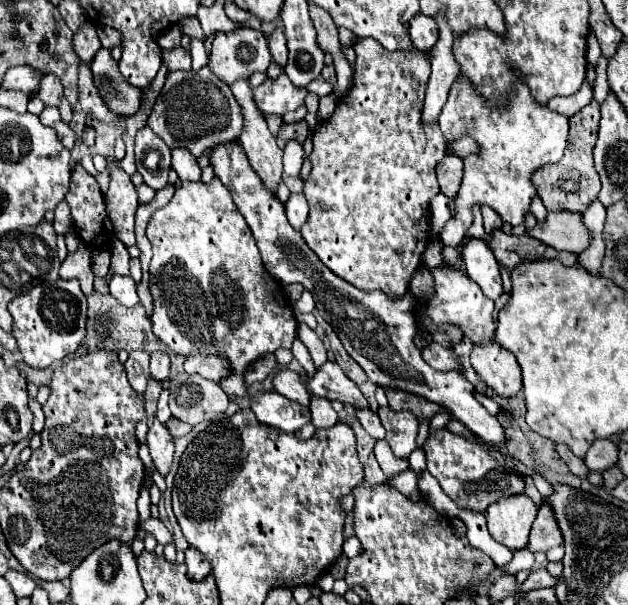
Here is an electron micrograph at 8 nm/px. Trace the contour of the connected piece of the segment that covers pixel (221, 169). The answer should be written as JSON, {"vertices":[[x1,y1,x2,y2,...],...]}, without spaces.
{"vertices":[[238,141,214,147,214,151,210,151,208,157,210,165,214,167,214,175,232,193,236,207,240,209,248,227,252,229,266,271,284,285,300,283,312,293,318,313,324,317,326,323,332,325,348,355,356,359,356,363,366,371,372,383,422,395,448,409,454,415,454,419,464,423,474,435,478,435,486,443,506,445,508,437,504,427,474,399,472,383,462,373,436,371,430,365,426,365,420,357,420,351,412,341,416,335,416,299,410,291,400,299,388,299,388,295,384,295,382,291,360,291,354,285,340,279,338,275,334,275,330,269,322,267,322,261,314,255,314,251,310,251,310,247,306,247,302,233,290,227,284,205,272,191,266,191,266,185,250,167,246,153,242,151]]}

